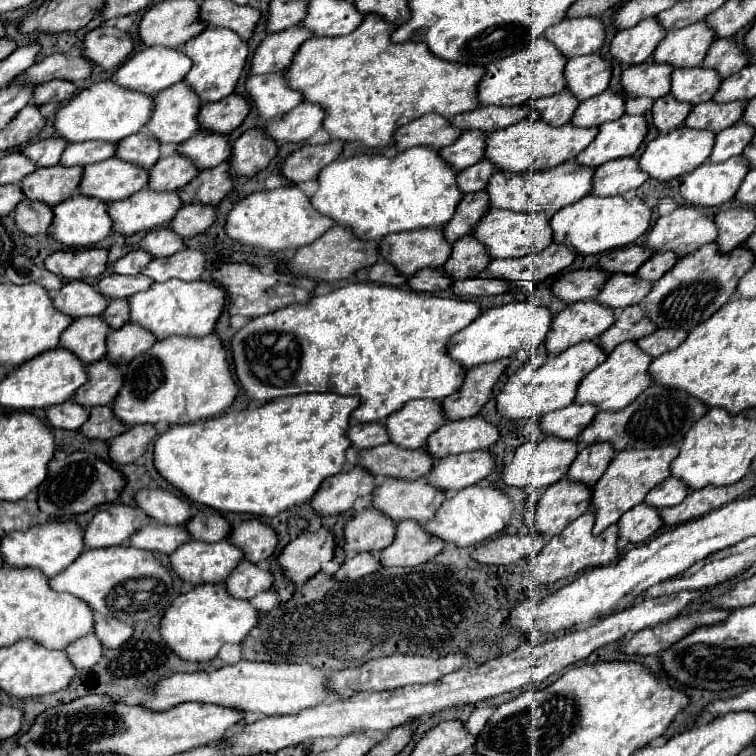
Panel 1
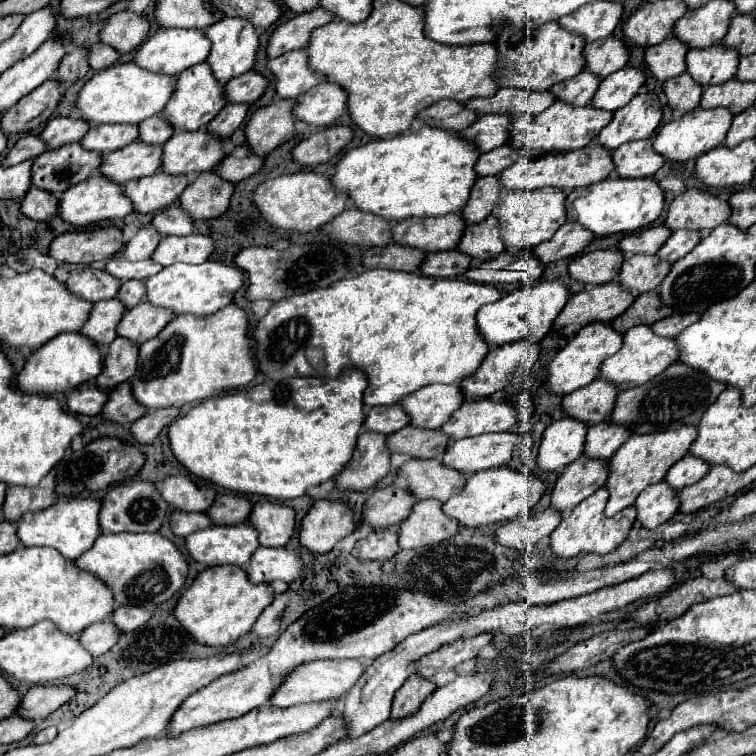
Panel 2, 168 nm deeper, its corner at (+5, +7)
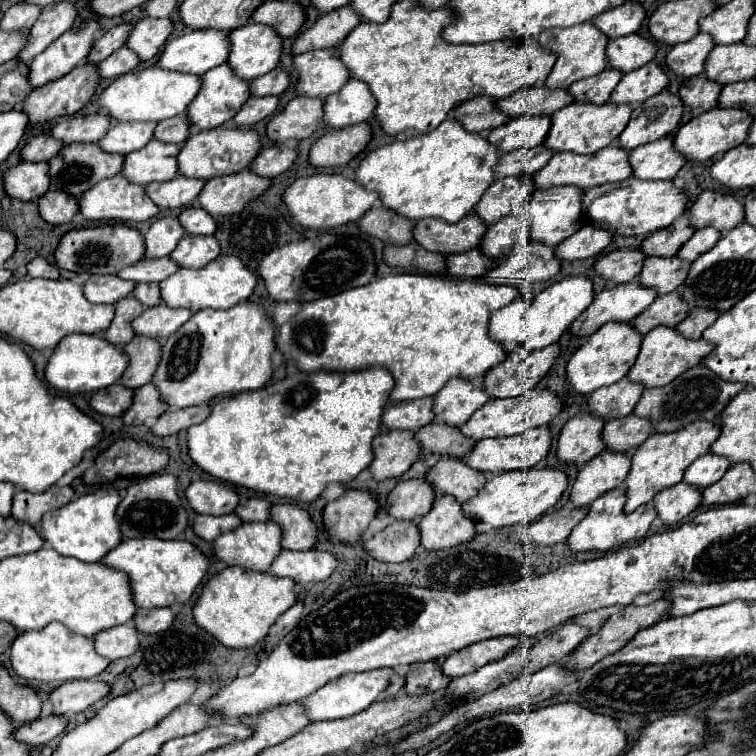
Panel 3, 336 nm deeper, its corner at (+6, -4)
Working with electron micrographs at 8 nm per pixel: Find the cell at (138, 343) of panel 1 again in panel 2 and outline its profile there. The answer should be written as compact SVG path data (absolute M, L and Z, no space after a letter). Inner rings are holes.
M141 302L137 308L125 312L123 320L117 326L117 336L127 338L139 346L157 336L171 318L173 316L169 316L165 308L153 308L151 304Z

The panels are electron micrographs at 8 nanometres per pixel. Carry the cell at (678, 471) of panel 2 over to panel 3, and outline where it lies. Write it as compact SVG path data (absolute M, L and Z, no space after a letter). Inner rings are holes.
M706 453L700 459L696 459L684 473L684 481L690 485L696 485L700 489L716 483L722 479L722 475L730 469L730 459L714 453Z

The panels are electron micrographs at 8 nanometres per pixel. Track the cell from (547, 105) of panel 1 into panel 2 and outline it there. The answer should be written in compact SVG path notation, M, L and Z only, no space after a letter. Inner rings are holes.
M583 70L575 78L569 78L567 82L551 86L549 92L555 96L555 100L563 100L565 104L587 106L599 84L601 84L601 80L597 80L595 76L591 76L589 72Z

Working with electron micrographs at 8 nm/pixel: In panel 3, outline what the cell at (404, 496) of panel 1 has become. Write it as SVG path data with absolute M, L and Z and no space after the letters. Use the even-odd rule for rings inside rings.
M446 455L428 471L428 481L438 493L454 495L460 503L466 503L484 487L486 473L468 467L464 459Z

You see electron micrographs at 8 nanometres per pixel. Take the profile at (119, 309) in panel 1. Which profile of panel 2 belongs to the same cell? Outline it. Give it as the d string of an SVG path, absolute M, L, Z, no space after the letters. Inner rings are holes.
M127 280L121 284L119 292L117 292L117 300L127 308L135 308L137 304L143 302L143 296L145 296L145 282L141 280Z

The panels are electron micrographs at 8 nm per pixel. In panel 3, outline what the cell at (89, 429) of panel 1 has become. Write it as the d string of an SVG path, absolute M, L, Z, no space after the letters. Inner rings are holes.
M148 383L140 389L136 389L134 395L134 403L132 407L122 415L126 425L142 425L142 423L150 423L154 419L158 419L164 411L168 409L168 405L162 401L160 391L156 389L154 383Z

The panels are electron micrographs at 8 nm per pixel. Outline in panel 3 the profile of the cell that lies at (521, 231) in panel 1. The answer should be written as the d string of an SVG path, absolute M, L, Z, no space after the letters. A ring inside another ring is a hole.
M548 187L536 189L524 207L526 219L530 223L530 239L536 239L544 245L558 245L570 235L574 235L584 225L582 213L582 189L580 187Z

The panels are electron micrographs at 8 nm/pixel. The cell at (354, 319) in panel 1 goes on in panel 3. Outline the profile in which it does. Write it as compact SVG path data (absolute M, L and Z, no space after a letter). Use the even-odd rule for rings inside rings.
M388 275L364 287L354 287L332 297L302 305L302 311L278 327L276 345L288 361L296 361L300 371L358 371L364 367L386 367L396 379L390 401L420 399L436 395L450 377L480 379L496 363L506 359L502 343L488 335L492 311L512 303L520 295L518 287L488 285L478 279L446 279L438 275Z

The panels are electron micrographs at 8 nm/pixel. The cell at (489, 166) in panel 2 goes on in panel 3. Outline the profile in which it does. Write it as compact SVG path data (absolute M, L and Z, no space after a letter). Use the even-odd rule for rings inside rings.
M540 145L534 149L516 149L512 153L504 153L496 165L496 171L500 175L534 175L540 171L554 151Z

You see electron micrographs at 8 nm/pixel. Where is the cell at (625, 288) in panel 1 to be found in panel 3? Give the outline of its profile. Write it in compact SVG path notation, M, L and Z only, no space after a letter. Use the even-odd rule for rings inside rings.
M648 257L644 261L640 281L642 285L654 287L658 295L664 295L678 289L686 281L690 265L690 261L678 257Z

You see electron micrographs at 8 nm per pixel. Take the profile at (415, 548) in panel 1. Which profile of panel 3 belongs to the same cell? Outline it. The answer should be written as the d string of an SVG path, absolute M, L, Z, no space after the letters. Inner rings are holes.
M452 495L436 497L434 507L420 521L424 549L448 549L470 541L476 535L476 521L466 517Z

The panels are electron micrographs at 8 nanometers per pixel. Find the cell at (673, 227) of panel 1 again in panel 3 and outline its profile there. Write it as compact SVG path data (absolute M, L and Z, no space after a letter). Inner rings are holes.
M704 191L696 203L692 203L690 225L694 229L716 227L722 233L728 233L744 221L744 205L730 193Z

